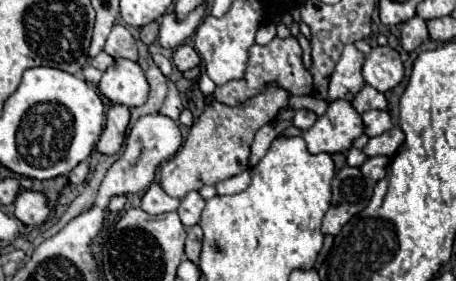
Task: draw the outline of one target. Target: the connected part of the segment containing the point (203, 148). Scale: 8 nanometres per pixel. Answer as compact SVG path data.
M268 85L266 91L248 99L244 105L236 105L236 107L222 105L214 97L210 97L204 113L192 125L184 145L176 151L176 155L170 161L162 163L162 167L160 167L162 189L176 199L184 199L190 191L198 191L204 185L216 185L228 177L234 177L234 175L246 171L254 133L262 125L274 121L278 115L278 109L284 109L284 107L310 109L320 117L326 113L328 103L324 99L316 99L316 97L308 97L308 95L292 97L278 85Z

